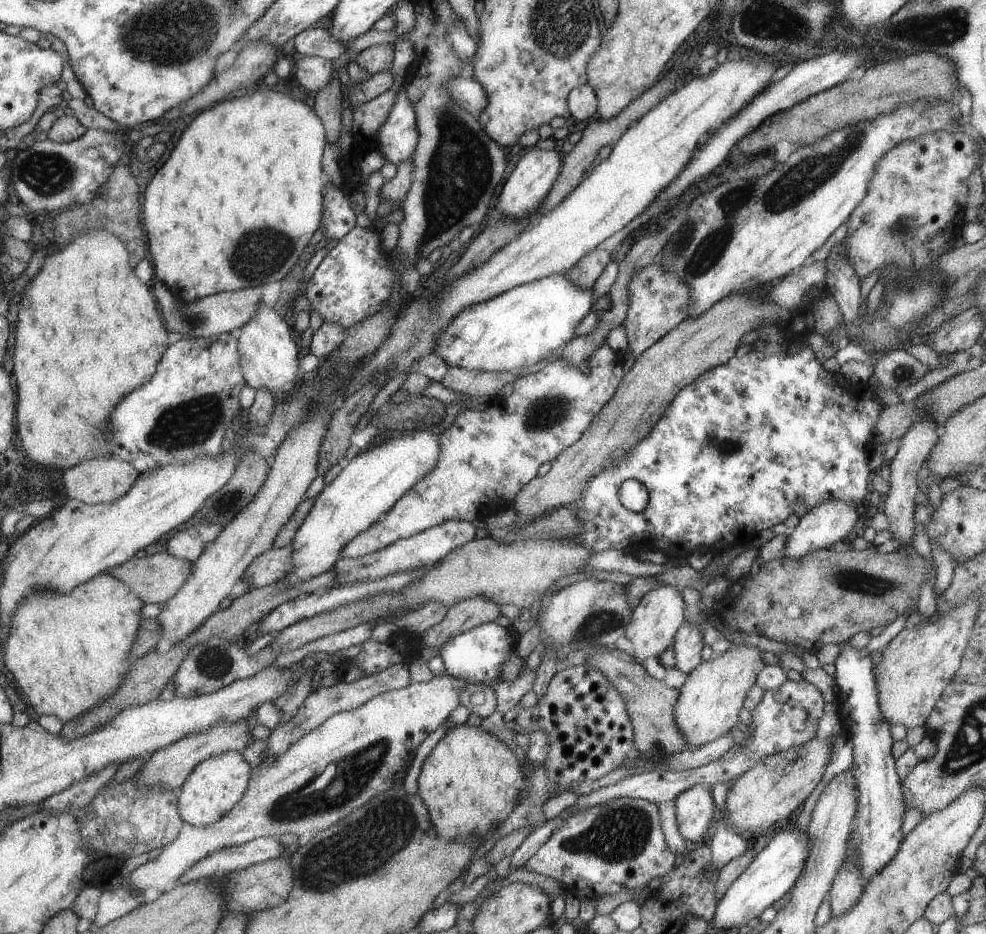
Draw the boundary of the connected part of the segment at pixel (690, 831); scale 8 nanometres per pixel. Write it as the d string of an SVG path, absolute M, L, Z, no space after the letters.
M702 783L691 785L673 799L678 831L686 841L695 845L701 842L713 816L715 804L711 787Z

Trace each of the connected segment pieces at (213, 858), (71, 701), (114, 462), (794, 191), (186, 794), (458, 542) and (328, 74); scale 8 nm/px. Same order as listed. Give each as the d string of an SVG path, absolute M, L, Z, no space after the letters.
M260 837L256 840L247 842L246 844L227 846L217 853L211 854L209 857L202 859L199 863L193 864L191 869L188 869L175 883L183 885L184 883L191 883L195 880L200 880L204 877L218 876L222 873L241 871L248 867L254 866L264 861L277 859L281 857L282 853L288 848L284 848L277 840L272 840L269 837Z
M105 572L98 574L95 578L89 580L83 585L79 585L69 595L59 595L58 593L51 593L46 591L38 591L34 593L20 609L20 612L16 614L14 618L14 630L12 636L6 647L6 653L1 663L5 664L8 670L14 675L16 682L19 684L22 692L27 696L31 706L39 715L50 714L54 715L62 722L72 721L74 718L80 717L81 714L88 713L100 704L101 701L105 701L110 697L113 697L119 690L120 686L124 682L125 674L131 668L132 658L130 654L132 648L138 640L140 634L140 628L144 622L144 608L146 602L140 597L140 595L132 589L128 584L125 584L122 580L114 577L111 573Z
M107 455L96 459L87 459L76 467L69 469L62 476L62 484L66 494L71 499L94 505L97 503L111 503L117 501L132 489L140 477L140 472L132 463L121 460L119 457Z
M914 101L911 105L899 105L891 113L878 116L873 121L859 121L856 125L834 131L812 145L798 147L783 163L775 162L770 174L766 176L735 180L731 182L731 188L729 182L725 182L693 198L683 222L673 234L669 234L656 257L665 272L677 275L688 286L689 318L699 317L717 301L731 294L761 289L799 267L807 256L822 246L839 224L847 221L852 210L867 193L876 162L893 145L929 131L954 130L959 128L956 121L961 120L955 105L949 103L935 105Z
M228 751L221 755L214 755L201 762L185 782L179 793L180 814L185 823L195 827L207 827L221 821L245 797L252 780L251 764L245 760L243 751Z
M448 520L443 525L428 528L422 533L406 539L399 539L393 544L371 554L357 558L341 557L332 568L336 574L335 580L329 586L325 586L325 588L319 587L311 594L321 596L333 589L340 589L367 581L380 581L392 574L410 573L422 569L425 566L435 565L442 558L445 558L453 548L461 546L473 539L476 525L467 521Z
M304 56L293 64L290 82L301 84L318 93L332 83L335 72L336 66L332 60L323 57Z

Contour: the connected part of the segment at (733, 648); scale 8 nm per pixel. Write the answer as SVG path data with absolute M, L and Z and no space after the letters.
M732 643L719 658L702 661L687 674L673 709L677 728L684 736L685 749L715 741L730 731L732 726L741 725L737 714L743 706L745 695L756 685L756 677L764 666L760 652L755 647Z

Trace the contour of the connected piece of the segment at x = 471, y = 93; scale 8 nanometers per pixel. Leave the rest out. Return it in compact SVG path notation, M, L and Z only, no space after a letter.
M454 77L446 87L452 92L452 97L473 116L477 116L488 103L487 95L481 84L470 77Z

